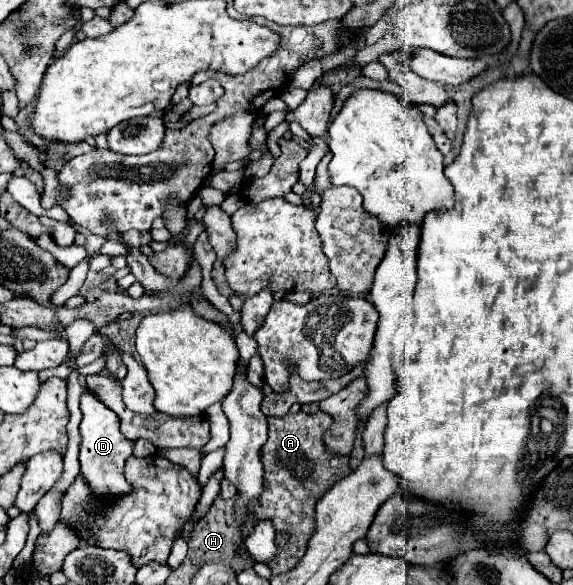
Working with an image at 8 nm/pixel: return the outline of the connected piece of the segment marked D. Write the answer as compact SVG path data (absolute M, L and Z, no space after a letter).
M85 386L81 394L81 452L79 452L79 462L81 462L81 474L91 482L93 490L97 494L127 494L131 486L123 478L123 464L133 452L133 442L127 440L121 430L119 430L119 418L113 410L109 410L99 398Z

